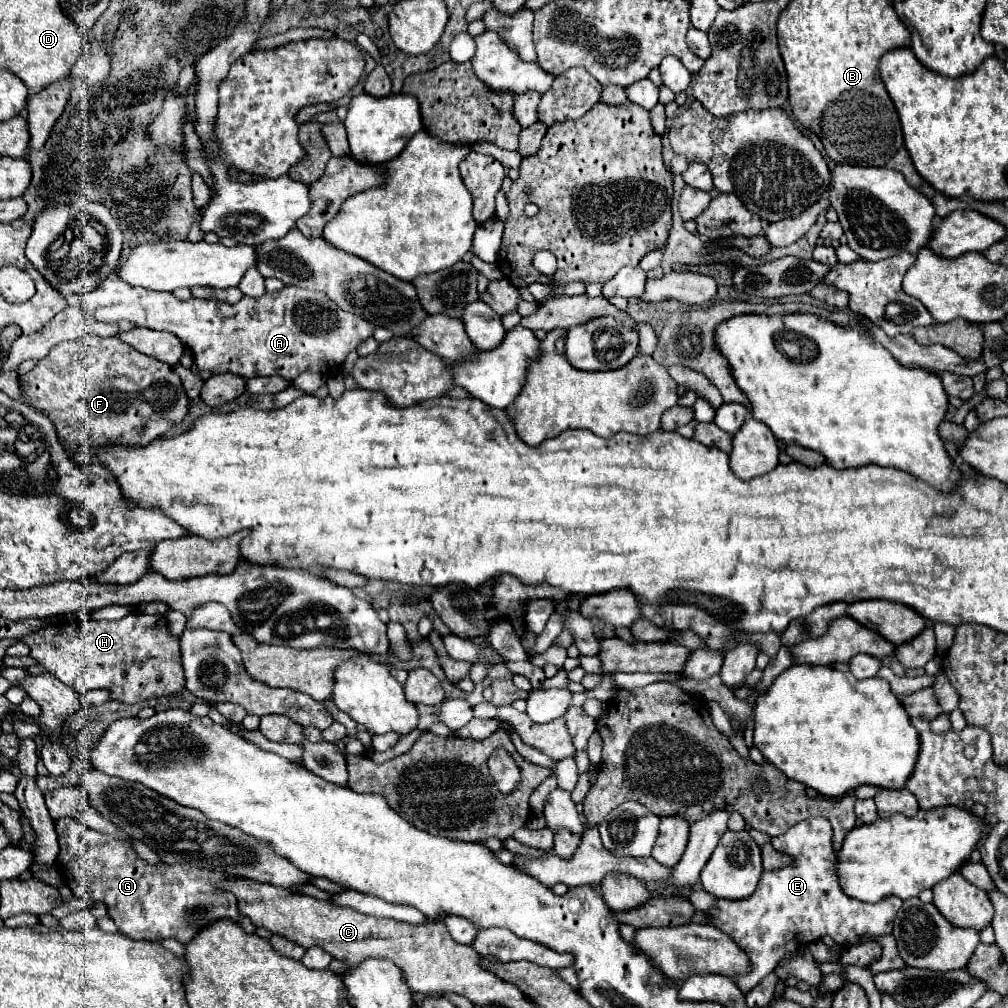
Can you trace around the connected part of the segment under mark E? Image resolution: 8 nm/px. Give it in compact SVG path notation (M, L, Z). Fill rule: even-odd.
M822 816L798 822L782 836L772 838L772 844L778 852L788 854L792 858L792 864L786 868L778 868L778 870L764 870L760 884L750 898L736 900L736 902L734 900L718 900L712 908L706 910L708 920L710 920L708 924L722 930L732 940L736 940L736 944L746 952L746 956L750 960L750 970L744 976L732 976L732 980L744 994L748 994L766 974L770 974L788 952L804 946L806 940L808 940L808 944L812 944L812 942L820 940L822 936L832 936L838 944L848 946L848 944L858 944L858 936L862 936L862 934L868 934L868 936L890 934L894 916L902 906L902 900L896 896L884 898L884 900L880 900L880 904L868 904L868 902L852 900L850 896L844 896L844 892L840 892L840 886L836 884L836 860L832 860L832 856L834 856L832 826Z

